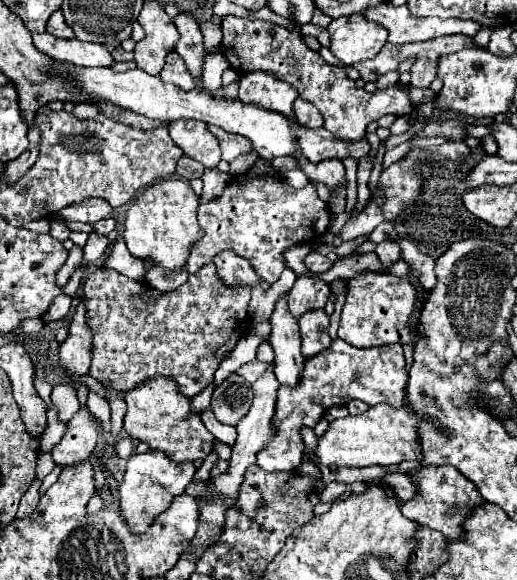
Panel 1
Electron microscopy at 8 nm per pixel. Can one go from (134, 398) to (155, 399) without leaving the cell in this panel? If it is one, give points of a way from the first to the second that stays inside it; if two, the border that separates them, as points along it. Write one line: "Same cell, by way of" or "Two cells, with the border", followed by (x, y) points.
Same cell, by way of (144, 396)

